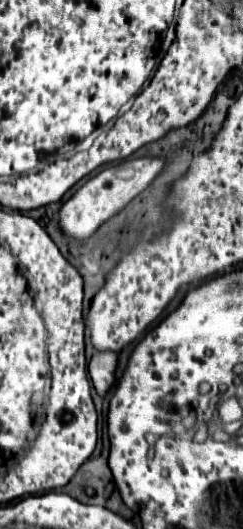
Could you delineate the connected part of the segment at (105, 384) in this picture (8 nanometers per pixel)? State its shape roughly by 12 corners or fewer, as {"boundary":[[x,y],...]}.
{"boundary":[[93,355],[89,375],[99,397],[115,385],[117,355]]}

